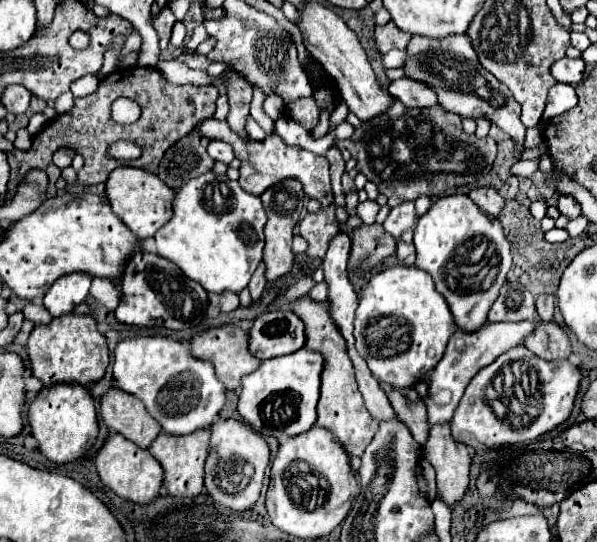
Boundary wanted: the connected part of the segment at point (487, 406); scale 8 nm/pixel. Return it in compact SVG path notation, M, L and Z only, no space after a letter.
M524 345L502 353L468 383L452 417L454 439L482 449L532 441L570 417L580 385L580 371L568 361L544 361Z

